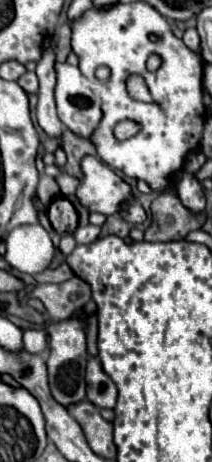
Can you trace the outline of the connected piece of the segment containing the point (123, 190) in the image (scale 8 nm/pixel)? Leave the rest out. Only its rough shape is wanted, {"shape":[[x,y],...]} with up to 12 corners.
{"shape":[[81,158],[75,196],[89,212],[117,214],[131,188]]}

